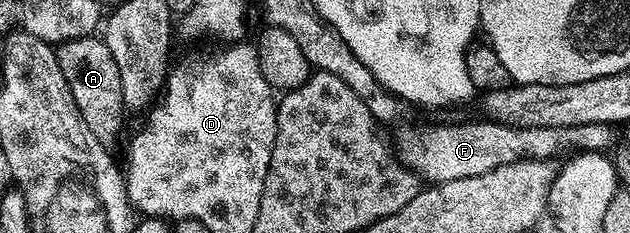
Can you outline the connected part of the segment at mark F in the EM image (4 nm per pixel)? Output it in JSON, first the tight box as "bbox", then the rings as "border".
{"bbox":[399,122,614,185],"border":[[[484,122],[453,123],[450,127],[437,127],[419,139],[405,139],[399,150],[400,158],[426,184],[436,185],[463,177],[479,177],[479,173],[491,173],[491,169],[499,169],[499,165],[511,165],[524,159],[553,161],[556,155],[565,155],[568,151],[605,153],[610,150],[609,146],[614,146],[614,128],[608,123],[574,127],[508,127],[505,123]]]}

